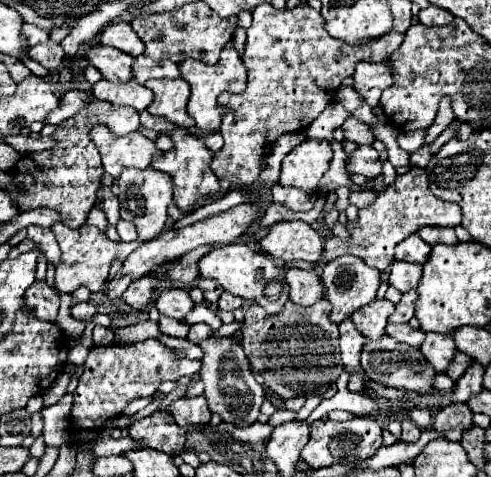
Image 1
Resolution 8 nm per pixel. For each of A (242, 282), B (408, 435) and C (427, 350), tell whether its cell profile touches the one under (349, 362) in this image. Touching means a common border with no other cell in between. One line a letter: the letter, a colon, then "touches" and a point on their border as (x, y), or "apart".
A: apart
B: apart
C: apart

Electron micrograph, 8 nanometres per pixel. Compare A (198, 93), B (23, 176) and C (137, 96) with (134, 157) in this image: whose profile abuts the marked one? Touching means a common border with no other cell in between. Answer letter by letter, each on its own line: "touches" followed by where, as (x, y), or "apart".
A: apart
B: touches (111, 132)
C: apart

